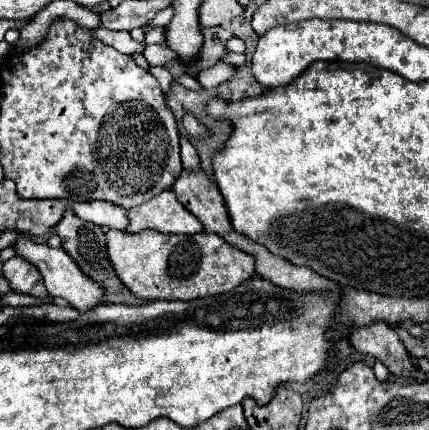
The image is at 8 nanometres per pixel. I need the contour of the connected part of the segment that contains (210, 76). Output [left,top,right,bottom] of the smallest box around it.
[197,62,235,88]

